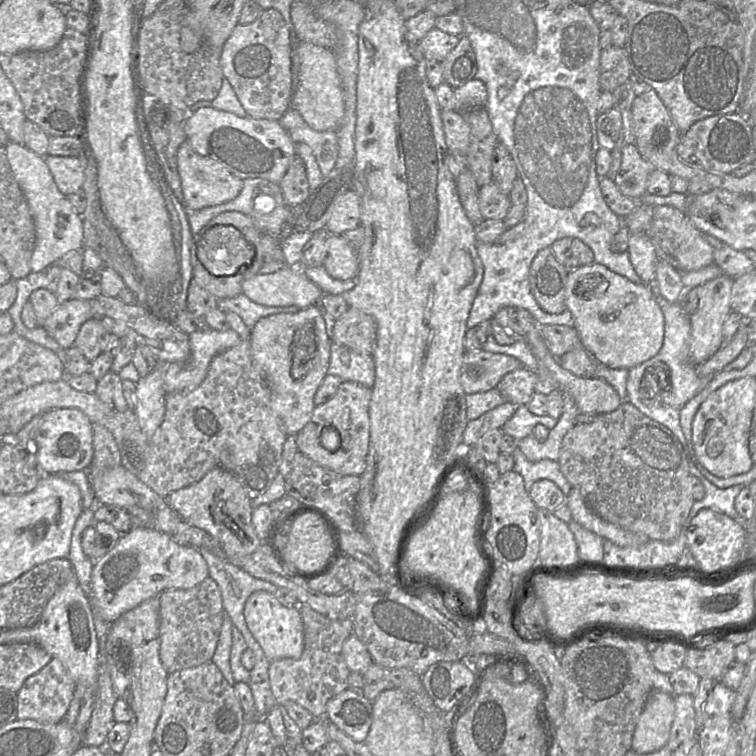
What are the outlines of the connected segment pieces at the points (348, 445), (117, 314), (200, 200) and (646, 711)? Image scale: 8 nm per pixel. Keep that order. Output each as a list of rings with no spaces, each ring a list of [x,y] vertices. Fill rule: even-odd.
[[[343,381],[336,393],[325,403],[315,406],[309,422],[295,435],[299,451],[312,461],[341,475],[360,476],[366,468],[366,456],[370,438],[369,403],[372,389],[352,381]],[[326,426],[334,427],[340,435],[340,446],[335,451],[329,451],[320,443],[321,431]]]
[[[99,295],[89,300],[91,303],[92,319],[103,324],[106,330],[118,338],[129,337],[136,346],[147,347],[153,356],[163,363],[185,363],[190,356],[188,335],[180,331],[173,322],[159,319],[150,314],[142,305],[125,304],[117,297]]]
[[[187,139],[178,149],[177,166],[181,179],[183,204],[188,212],[231,201],[243,188],[242,179],[233,175],[217,161],[199,155]]]
[[[653,689],[638,718],[631,749],[638,754],[649,754],[666,746],[674,713],[674,696]]]

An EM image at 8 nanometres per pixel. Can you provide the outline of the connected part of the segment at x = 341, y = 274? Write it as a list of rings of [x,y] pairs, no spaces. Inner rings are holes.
[[[328,233],[326,236],[327,255],[323,267],[334,279],[353,280],[359,272],[357,248],[348,243],[341,235]]]

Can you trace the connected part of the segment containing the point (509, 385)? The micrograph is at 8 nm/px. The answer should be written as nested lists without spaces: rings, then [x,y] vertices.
[[[525,367],[515,369],[503,376],[495,388],[506,402],[516,405],[527,405],[537,389],[538,376]]]

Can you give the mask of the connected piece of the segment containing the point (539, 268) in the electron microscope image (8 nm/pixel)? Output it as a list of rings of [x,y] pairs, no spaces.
[[[550,247],[541,249],[535,255],[529,269],[529,283],[531,292],[538,305],[547,313],[560,314],[566,310],[565,292],[568,272],[559,263]]]

